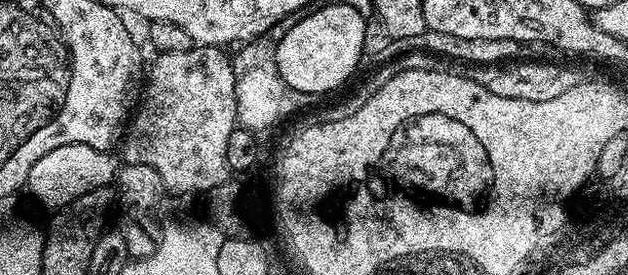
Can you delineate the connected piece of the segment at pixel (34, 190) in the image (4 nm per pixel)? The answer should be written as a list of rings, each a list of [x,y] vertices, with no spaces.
[[[66,143],[57,149],[47,151],[39,160],[31,165],[25,184],[26,190],[31,190],[31,195],[43,207],[67,207],[71,202],[82,200],[85,193],[97,187],[108,186],[116,178],[117,163],[110,159],[107,151],[98,151],[84,143]]]

